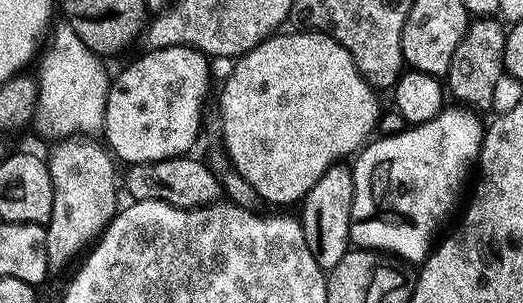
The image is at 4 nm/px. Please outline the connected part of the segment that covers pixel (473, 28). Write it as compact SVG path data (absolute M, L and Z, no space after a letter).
M498 17L475 18L468 21L465 36L461 36L461 44L457 44L457 52L453 52L453 60L445 75L445 86L456 98L456 103L476 112L484 112L491 106L495 93L499 90L499 81L505 78L503 61L505 60L505 40L507 31Z

